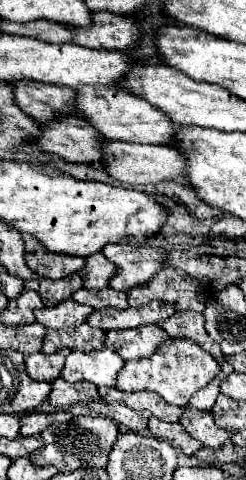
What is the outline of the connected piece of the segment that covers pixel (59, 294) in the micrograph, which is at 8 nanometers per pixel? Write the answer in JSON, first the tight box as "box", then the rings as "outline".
{"box":[39,273,83,305],"outline":[[[73,273],[69,277],[63,277],[63,279],[39,279],[39,295],[43,299],[45,305],[55,305],[55,303],[61,303],[63,299],[71,297],[73,291],[81,289],[83,287],[83,281],[81,281],[81,275],[79,273]]]}

